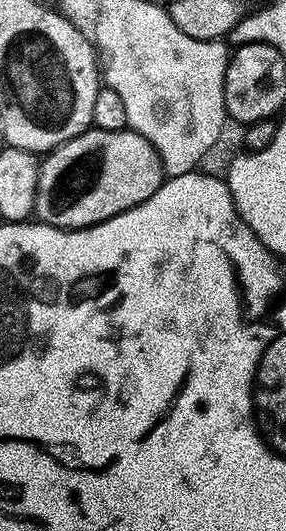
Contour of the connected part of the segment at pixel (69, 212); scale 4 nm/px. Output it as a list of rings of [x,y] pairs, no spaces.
[[[125,129],[123,131],[86,130],[78,137],[74,137],[70,141],[63,143],[60,147],[56,147],[52,151],[47,152],[45,159],[48,160],[43,160],[40,163],[40,177],[38,179],[38,189],[36,190],[36,210],[34,215],[39,222],[47,223],[50,227],[58,227],[66,231],[78,231],[82,227],[93,227],[95,223],[101,223],[118,213],[128,211],[131,207],[137,207],[139,203],[151,197],[164,184],[166,178],[164,166],[160,160],[160,154],[154,149],[154,145],[150,145],[150,141],[146,141],[146,137],[142,137],[138,132],[131,129]]]

